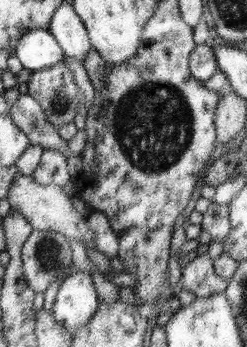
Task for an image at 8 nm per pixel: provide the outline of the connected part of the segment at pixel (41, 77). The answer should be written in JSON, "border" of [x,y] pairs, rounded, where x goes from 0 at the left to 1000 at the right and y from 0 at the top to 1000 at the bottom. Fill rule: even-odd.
{"border":[[[251,176],[215,196],[134,207],[109,239],[109,268],[146,285],[182,326],[227,354],[231,375],[239,360],[300,349],[320,323],[328,280],[275,187]]]}

